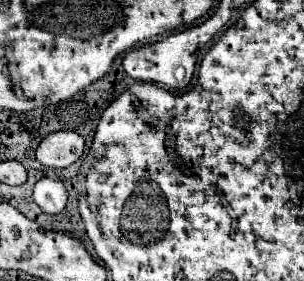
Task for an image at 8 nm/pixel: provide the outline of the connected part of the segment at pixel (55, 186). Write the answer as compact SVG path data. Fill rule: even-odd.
M41 178L35 184L33 200L37 202L37 206L43 212L47 212L47 214L59 214L59 212L63 212L65 204L67 204L67 190L65 190L63 182L59 182L59 180Z

